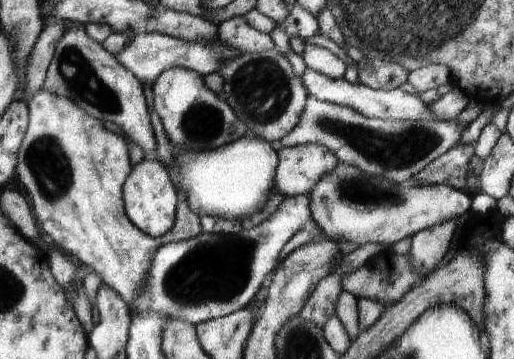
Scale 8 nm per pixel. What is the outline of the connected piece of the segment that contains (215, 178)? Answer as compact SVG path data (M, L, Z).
M248 134L239 138L239 141L235 141L235 143L231 143L231 145L227 145L227 147L221 147L221 149L217 149L215 153L211 151L211 153L205 153L205 151L187 151L187 149L181 149L181 147L175 147L173 143L170 143L173 152L173 159L171 160L171 167L169 167L170 177L173 179L174 186L176 189L179 189L179 194L190 205L191 211L196 213L198 216L200 215L209 215L209 217L215 217L215 215L219 215L219 217L225 217L225 219L237 219L241 221L243 217L251 217L255 211L257 213L261 212L259 209L265 205L265 201L269 201L269 197L271 197L271 193L274 192L275 189L275 174L277 165L279 163L279 158L277 157L277 150L273 149L269 142L266 139L256 137L255 135Z

